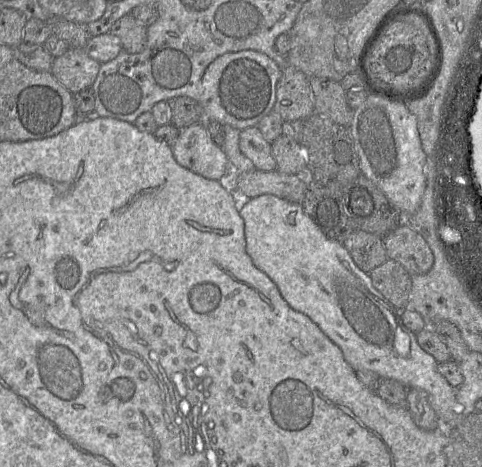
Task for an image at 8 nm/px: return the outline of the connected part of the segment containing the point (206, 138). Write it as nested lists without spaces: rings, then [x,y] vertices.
[[[205,121],[192,124],[184,129],[179,129],[179,136],[171,146],[173,156],[176,162],[184,168],[211,180],[229,180],[233,181],[234,172],[230,169],[229,160],[222,147],[216,145],[211,139],[205,127]]]

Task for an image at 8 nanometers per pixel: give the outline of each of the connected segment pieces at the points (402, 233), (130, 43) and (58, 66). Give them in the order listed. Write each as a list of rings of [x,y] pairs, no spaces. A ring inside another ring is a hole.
[[[401,222],[382,240],[388,258],[403,266],[410,276],[426,274],[432,268],[434,258],[430,248],[407,223]]]
[[[131,13],[119,18],[109,32],[119,38],[122,49],[128,53],[140,53],[146,46],[147,27]]]
[[[69,48],[53,60],[51,73],[72,94],[91,88],[101,63],[91,58],[84,49]]]

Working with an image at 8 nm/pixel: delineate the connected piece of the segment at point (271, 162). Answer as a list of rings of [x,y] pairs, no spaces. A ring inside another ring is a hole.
[[[257,126],[240,131],[239,148],[243,155],[253,162],[256,169],[261,171],[275,171],[277,169],[271,144],[266,141]]]

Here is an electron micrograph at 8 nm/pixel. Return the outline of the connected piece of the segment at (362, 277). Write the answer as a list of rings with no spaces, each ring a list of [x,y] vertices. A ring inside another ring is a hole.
[[[264,194],[250,198],[239,213],[244,221],[246,251],[253,263],[278,286],[282,297],[293,309],[307,315],[341,349],[353,370],[369,370],[379,378],[400,382],[406,389],[425,392],[444,425],[452,424],[463,416],[456,401],[456,390],[438,372],[436,360],[419,346],[416,334],[403,325],[400,311],[375,289],[369,274],[355,264],[342,243],[330,240],[323,234],[301,204]]]

